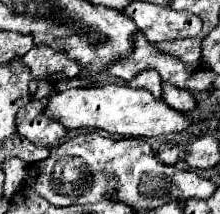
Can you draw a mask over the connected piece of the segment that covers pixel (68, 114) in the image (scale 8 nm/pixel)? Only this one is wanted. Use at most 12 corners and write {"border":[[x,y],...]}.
{"border":[[117,84],[53,94],[67,128],[127,138],[183,132],[191,116]]}

